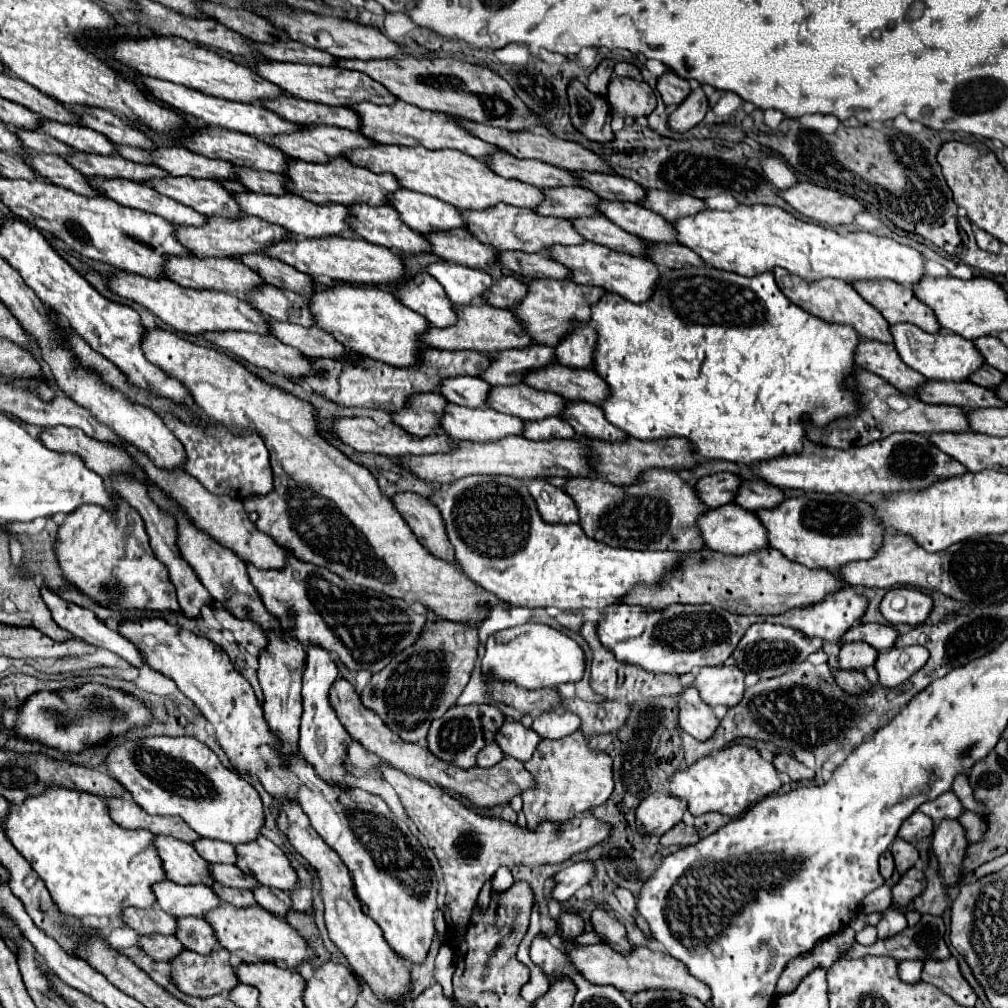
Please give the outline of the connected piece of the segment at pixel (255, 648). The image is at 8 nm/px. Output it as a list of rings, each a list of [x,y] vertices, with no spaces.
[[[213,602],[211,610],[219,624],[233,632],[237,644],[241,644],[249,654],[259,656],[259,652],[265,648],[265,636],[261,634],[261,626],[257,626],[257,622],[233,618],[233,614],[229,614],[229,610],[225,610],[223,606],[217,606],[217,602]]]

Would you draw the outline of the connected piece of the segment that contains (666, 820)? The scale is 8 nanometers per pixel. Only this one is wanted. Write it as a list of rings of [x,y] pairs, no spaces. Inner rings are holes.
[[[665,792],[649,794],[637,808],[637,826],[647,834],[665,834],[671,826],[681,822],[683,812],[687,810],[685,802],[679,798],[671,798]]]

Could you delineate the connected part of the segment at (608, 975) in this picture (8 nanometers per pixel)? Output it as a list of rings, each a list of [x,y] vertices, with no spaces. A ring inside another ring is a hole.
[[[603,942],[595,946],[573,946],[573,950],[569,950],[569,960],[589,982],[601,986],[611,984],[625,994],[637,994],[643,990],[677,990],[681,994],[695,996],[701,1002],[707,1002],[711,998],[709,988],[701,980],[693,978],[689,970],[681,966],[681,962],[677,962],[669,954],[651,952],[645,946],[635,946],[629,954],[617,954]]]

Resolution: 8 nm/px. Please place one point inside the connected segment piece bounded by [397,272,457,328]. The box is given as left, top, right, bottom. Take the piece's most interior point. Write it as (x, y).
(425, 295)

